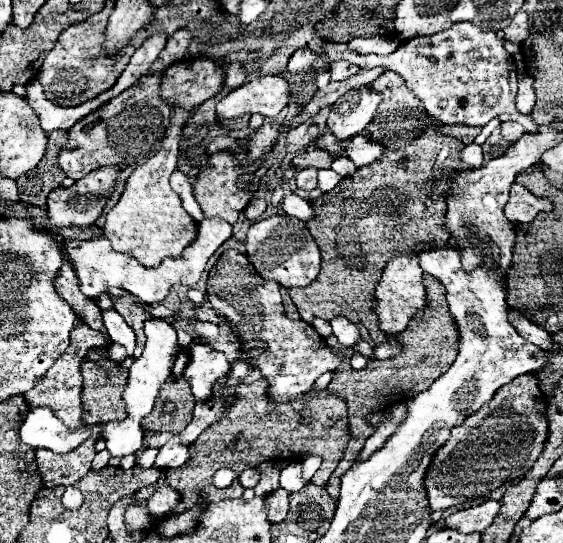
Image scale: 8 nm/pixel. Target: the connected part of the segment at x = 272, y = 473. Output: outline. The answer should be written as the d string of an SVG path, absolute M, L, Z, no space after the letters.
M272 461L263 462L256 470L262 474L258 486L254 488L256 496L266 496L274 492L276 488L280 488L280 472L274 468Z

